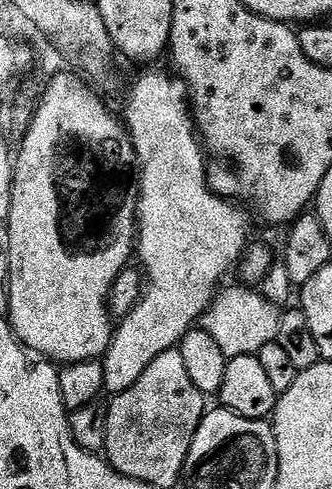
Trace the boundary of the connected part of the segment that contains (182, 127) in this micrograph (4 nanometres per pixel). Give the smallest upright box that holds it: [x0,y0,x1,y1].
[103,69,251,396]

